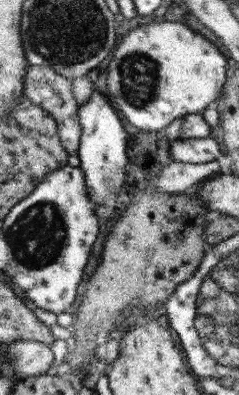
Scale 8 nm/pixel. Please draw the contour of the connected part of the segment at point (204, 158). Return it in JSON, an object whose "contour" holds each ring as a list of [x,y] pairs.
{"contour":[[[186,138],[170,142],[173,162],[205,164],[223,160],[216,142],[212,138]]]}

